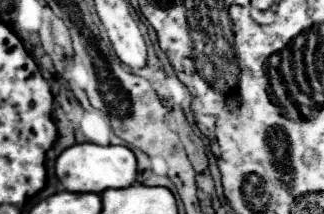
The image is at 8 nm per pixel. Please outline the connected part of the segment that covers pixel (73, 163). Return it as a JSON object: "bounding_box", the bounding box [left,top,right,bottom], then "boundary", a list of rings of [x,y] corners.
{"bounding_box":[55,143,137,193],"boundary":[[[79,143],[65,149],[55,163],[57,177],[67,191],[73,193],[103,193],[105,189],[123,189],[135,183],[137,159],[133,151],[125,145],[93,145]]]}

